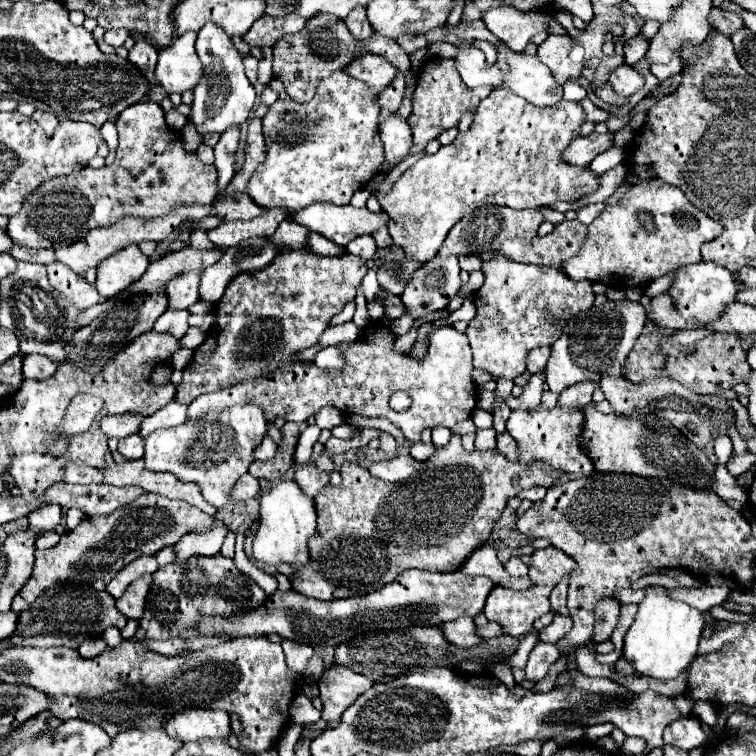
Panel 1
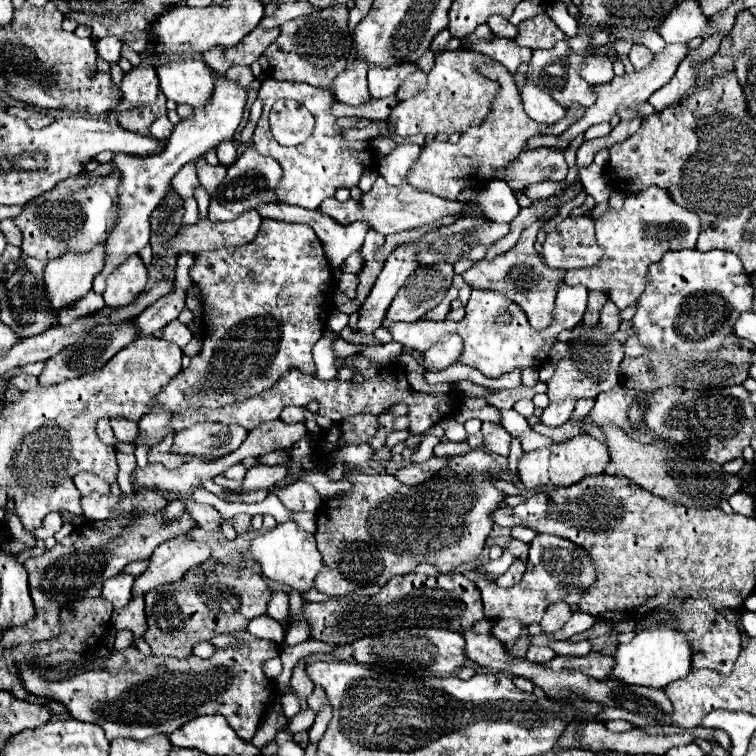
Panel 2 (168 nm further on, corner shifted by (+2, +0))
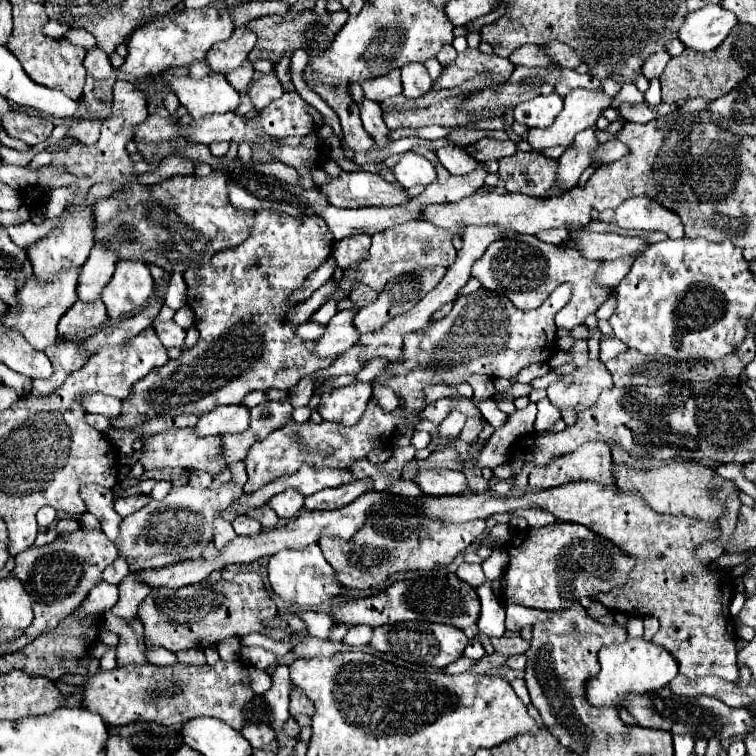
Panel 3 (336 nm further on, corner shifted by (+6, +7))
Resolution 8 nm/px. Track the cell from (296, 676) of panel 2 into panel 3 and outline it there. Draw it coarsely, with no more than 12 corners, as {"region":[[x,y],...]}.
{"region":[[292,687],[290,715],[314,715],[314,705],[308,697]]}

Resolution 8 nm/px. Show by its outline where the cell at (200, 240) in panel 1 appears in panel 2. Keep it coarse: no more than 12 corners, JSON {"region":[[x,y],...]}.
{"region":[[312,228],[196,256],[204,346],[152,410],[316,372],[336,278]]}

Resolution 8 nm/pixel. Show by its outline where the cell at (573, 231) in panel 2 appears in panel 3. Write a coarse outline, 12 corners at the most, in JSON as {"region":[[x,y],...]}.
{"region":[[588,233],[576,247],[586,259],[640,253],[648,241],[616,233]]}

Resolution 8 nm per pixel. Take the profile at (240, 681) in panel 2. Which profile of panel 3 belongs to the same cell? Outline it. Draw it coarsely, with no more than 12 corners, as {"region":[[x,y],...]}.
{"region":[[242,661],[98,671],[84,707],[108,725],[218,717],[252,699]]}

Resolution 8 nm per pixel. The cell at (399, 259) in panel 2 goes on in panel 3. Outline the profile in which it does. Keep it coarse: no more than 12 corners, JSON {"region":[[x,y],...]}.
{"region":[[360,307],[338,311],[312,351],[336,357],[360,339],[354,319]]}

